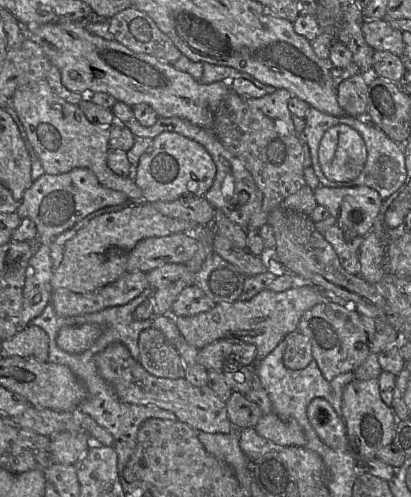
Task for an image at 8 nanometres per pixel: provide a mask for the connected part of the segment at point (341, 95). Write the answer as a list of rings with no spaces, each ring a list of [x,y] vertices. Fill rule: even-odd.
[[[363,74],[352,76],[336,86],[337,101],[347,116],[365,118],[368,84]]]

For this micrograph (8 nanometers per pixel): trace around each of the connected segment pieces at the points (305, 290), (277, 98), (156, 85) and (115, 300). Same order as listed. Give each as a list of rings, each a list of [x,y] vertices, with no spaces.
[[[293,275],[294,287],[283,292],[274,292],[263,290],[255,297],[248,301],[237,300],[235,302],[222,302],[217,303],[211,310],[196,314],[193,316],[177,316],[174,322],[187,343],[198,349],[205,347],[212,342],[222,339],[235,337],[243,342],[253,344],[257,349],[257,357],[253,366],[257,371],[257,363],[272,352],[277,345],[283,341],[288,335],[297,332],[299,323],[303,314],[311,309],[313,306],[331,300],[325,291],[313,285],[310,281],[304,280],[302,277]]]
[[[277,89],[275,92],[267,93],[259,98],[245,98],[246,103],[255,109],[260,110],[269,118],[275,120],[280,134],[289,133],[288,125],[293,119],[293,114],[288,108],[288,102],[293,97],[292,93],[286,89]]]
[[[80,22],[27,25],[24,27],[24,32],[27,37],[42,47],[51,63],[59,68],[62,83],[67,89],[79,93],[85,90],[105,92],[118,102],[129,106],[145,103],[151,106],[159,117],[179,117],[199,127],[213,129],[214,113],[220,102],[231,91],[227,82],[203,84],[187,72],[179,71],[172,64],[164,63],[152,55],[136,53],[115,40],[107,40],[91,34]]]
[[[126,272],[113,283],[91,293],[53,289],[51,304],[60,317],[83,316],[128,304],[150,287],[145,272]]]

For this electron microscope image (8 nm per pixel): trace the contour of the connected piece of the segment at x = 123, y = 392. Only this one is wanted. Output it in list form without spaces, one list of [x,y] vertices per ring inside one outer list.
[[[121,343],[109,345],[96,355],[99,375],[114,389],[118,398],[135,405],[155,405],[171,411],[177,419],[197,431],[229,434],[235,428],[231,423],[226,403],[208,386],[196,387],[184,378],[160,378],[150,374],[134,359],[126,346]]]

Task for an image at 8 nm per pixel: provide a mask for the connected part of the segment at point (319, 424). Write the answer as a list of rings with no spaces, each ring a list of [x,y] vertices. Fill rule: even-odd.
[[[313,399],[308,405],[307,415],[311,426],[325,445],[333,449],[348,449],[345,422],[326,399]]]

